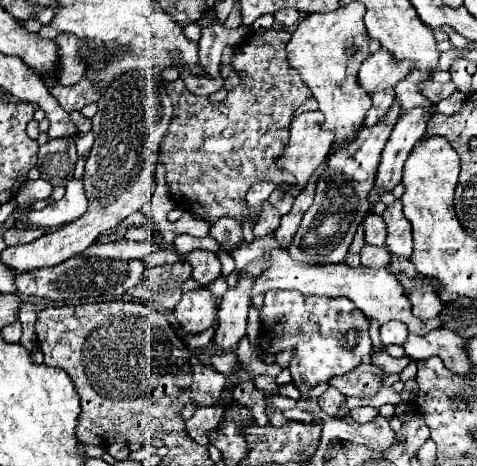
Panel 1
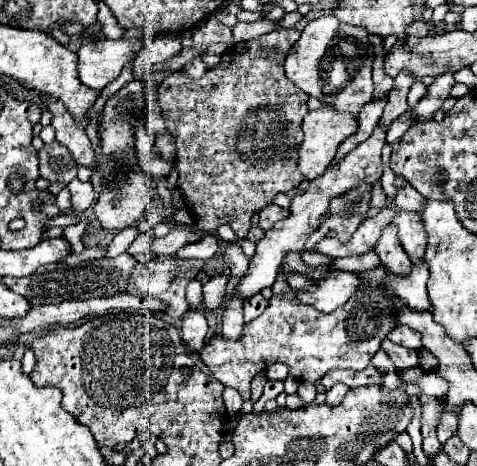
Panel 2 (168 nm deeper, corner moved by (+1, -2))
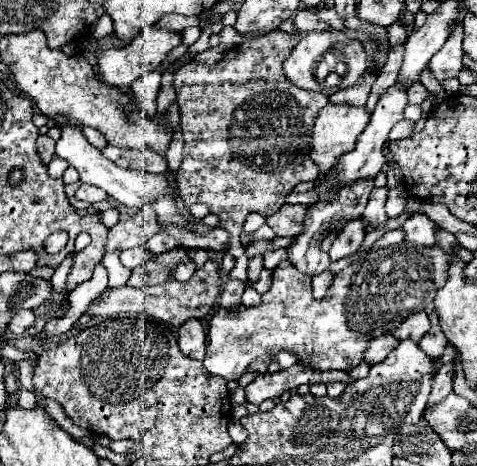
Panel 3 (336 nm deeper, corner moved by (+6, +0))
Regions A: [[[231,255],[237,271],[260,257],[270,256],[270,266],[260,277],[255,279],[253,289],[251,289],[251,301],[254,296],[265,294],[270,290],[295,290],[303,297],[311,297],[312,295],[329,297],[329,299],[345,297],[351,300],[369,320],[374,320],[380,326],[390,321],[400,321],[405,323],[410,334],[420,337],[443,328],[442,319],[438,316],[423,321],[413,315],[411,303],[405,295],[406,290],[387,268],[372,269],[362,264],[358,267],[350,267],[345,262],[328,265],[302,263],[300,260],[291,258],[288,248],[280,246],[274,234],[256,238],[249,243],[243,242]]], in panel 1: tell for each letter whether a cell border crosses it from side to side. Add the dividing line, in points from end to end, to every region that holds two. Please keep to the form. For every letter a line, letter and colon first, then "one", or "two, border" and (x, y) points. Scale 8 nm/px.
A: one

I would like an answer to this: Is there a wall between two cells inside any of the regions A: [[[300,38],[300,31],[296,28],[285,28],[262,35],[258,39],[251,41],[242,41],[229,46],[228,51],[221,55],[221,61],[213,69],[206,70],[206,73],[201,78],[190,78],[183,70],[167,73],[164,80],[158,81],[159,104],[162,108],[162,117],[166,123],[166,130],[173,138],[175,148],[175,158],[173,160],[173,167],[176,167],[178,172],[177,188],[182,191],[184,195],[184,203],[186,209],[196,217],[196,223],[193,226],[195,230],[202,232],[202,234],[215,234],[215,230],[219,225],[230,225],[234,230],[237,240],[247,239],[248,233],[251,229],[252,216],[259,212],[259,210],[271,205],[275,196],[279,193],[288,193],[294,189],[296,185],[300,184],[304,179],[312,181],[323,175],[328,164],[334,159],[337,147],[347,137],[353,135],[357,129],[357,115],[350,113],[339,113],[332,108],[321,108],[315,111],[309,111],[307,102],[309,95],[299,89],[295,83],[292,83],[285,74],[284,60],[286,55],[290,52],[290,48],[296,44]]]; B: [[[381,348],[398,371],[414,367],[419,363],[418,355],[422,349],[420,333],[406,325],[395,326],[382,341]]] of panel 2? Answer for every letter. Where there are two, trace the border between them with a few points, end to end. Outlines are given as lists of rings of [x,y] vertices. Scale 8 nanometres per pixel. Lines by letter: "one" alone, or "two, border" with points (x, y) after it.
A: two, border (309, 111), (301, 121), (302, 140), (297, 149), (296, 161), (297, 169), (304, 178)
B: two, border (386, 339), (396, 344), (419, 350)

